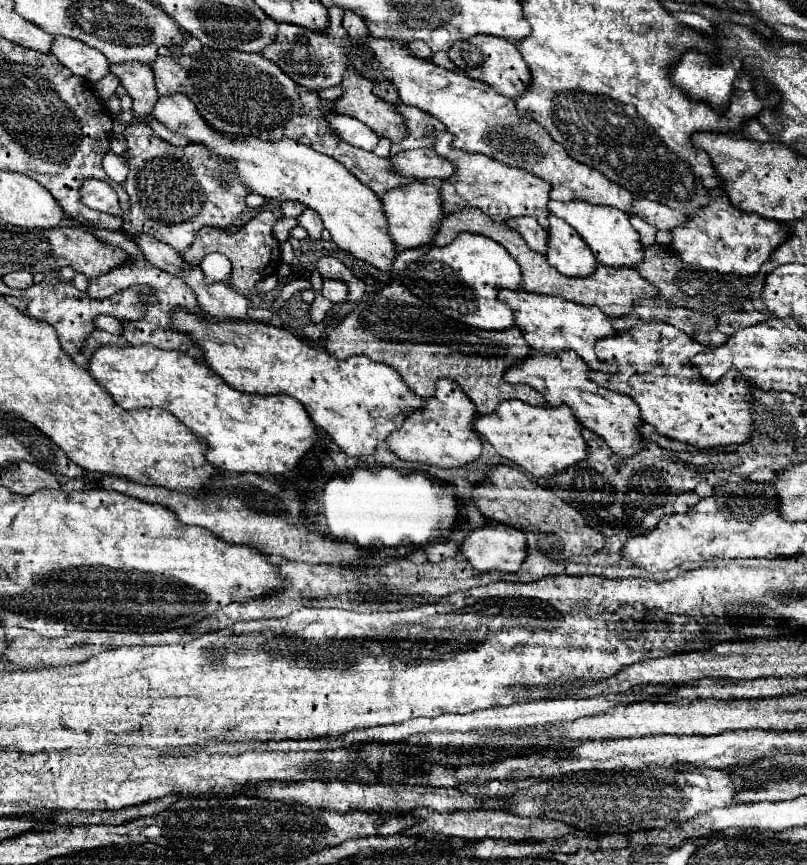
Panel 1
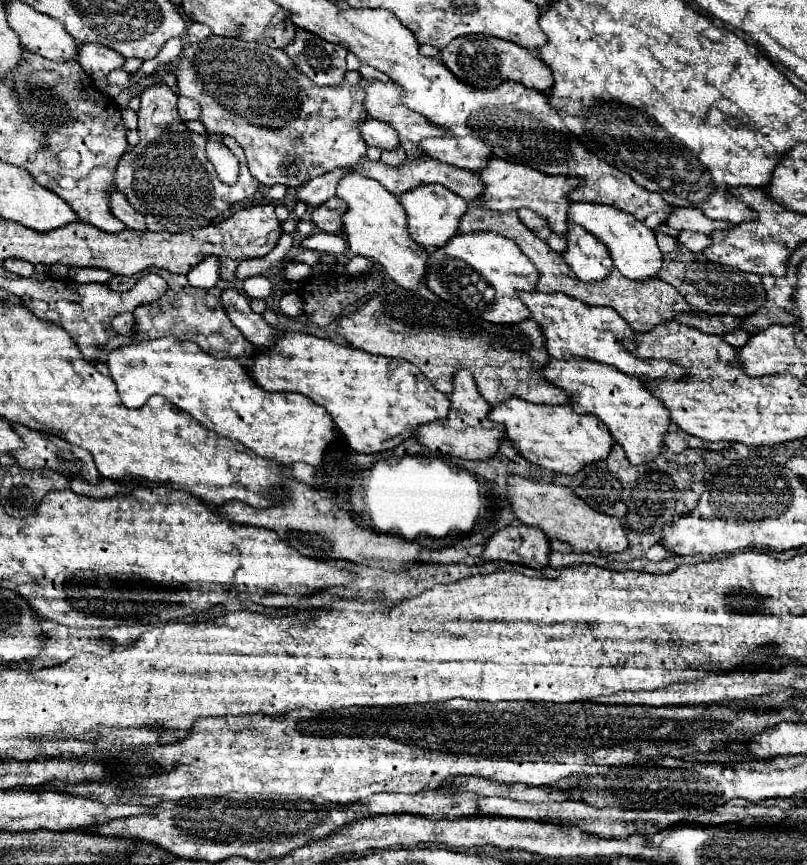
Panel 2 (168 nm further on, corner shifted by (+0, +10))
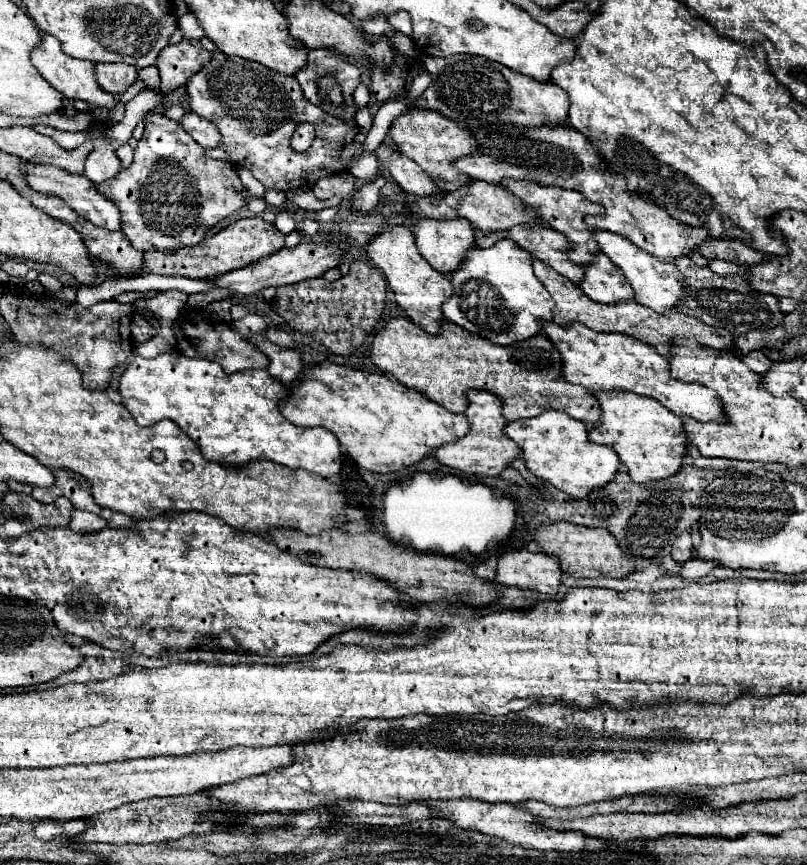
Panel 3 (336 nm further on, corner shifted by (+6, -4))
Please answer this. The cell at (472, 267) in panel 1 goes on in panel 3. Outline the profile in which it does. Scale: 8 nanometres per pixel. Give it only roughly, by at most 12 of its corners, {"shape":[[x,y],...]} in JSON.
{"shape":[[509,237],[449,275],[445,319],[497,345],[537,335],[553,299]]}

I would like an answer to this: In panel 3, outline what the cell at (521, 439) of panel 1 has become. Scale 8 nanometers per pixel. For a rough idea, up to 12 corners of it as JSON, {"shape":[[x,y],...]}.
{"shape":[[561,411],[505,433],[533,475],[573,499],[615,479],[621,461]]}

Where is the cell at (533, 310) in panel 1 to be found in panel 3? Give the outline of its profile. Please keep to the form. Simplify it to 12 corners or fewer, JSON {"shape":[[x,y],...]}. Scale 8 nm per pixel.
{"shape":[[581,323],[543,325],[563,377],[631,391],[679,417],[725,421],[713,389],[653,347]]}

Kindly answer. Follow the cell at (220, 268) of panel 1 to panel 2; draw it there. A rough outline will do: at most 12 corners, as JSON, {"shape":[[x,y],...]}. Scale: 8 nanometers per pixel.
{"shape":[[205,257],[187,279],[193,287],[219,283],[219,257]]}

